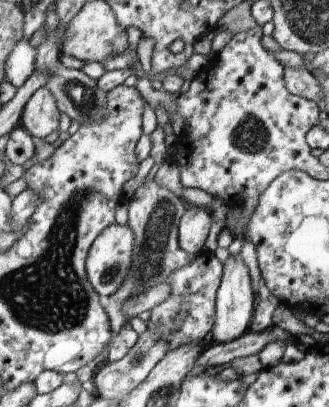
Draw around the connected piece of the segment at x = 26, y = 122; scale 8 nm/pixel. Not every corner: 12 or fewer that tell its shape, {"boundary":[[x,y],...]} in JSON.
{"boundary":[[40,86],[26,102],[19,124],[44,139],[58,129],[56,96]]}

